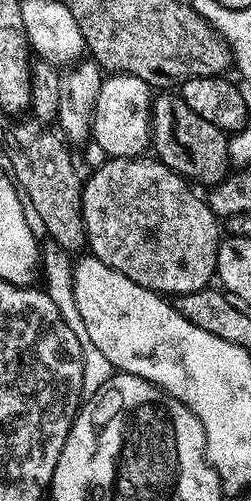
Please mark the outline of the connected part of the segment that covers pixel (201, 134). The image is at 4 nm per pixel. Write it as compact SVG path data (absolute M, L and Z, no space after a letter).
M162 100L153 105L152 140L153 149L158 150L157 159L195 185L219 185L231 175L232 157L227 133L212 126L212 122L204 122L204 118L200 118L200 114L196 114L196 110L192 110L187 104L169 104Z

